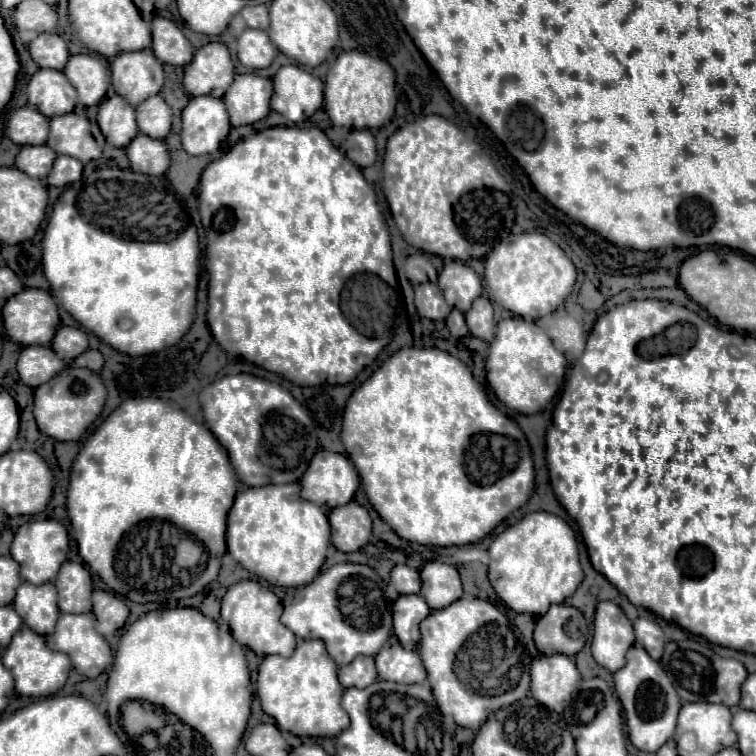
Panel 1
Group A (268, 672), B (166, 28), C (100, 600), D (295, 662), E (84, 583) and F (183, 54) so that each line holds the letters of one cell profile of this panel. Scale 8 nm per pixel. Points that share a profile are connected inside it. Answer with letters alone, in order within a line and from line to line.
A D
B F
C
E

